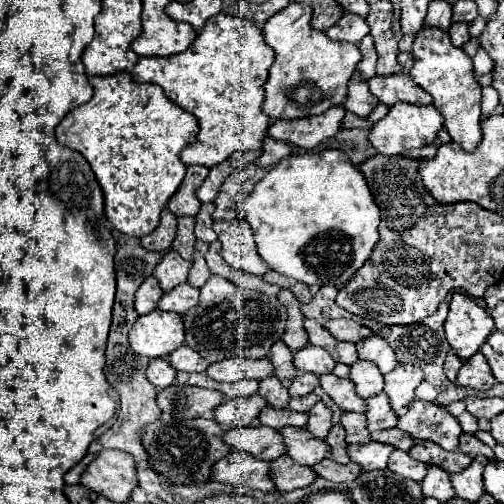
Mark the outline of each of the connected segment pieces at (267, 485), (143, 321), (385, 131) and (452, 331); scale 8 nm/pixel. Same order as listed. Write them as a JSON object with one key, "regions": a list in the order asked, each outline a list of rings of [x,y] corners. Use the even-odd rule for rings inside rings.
{"regions":[[[[240,450],[230,452],[220,462],[212,466],[212,480],[232,484],[232,486],[246,486],[246,488],[258,488],[272,492],[272,478],[268,478],[268,462],[260,462],[258,458],[252,458],[250,454],[244,454]]],[[[156,308],[150,314],[138,316],[128,338],[136,354],[146,358],[166,358],[184,344],[182,316]]],[[[398,102],[396,106],[390,108],[390,112],[378,120],[372,130],[370,130],[370,142],[372,146],[384,154],[384,156],[394,156],[394,154],[404,154],[410,148],[422,148],[430,146],[436,140],[438,130],[442,128],[442,116],[440,112],[430,104],[430,106],[412,106],[406,102]]],[[[454,294],[450,300],[450,312],[444,328],[446,340],[466,362],[492,334],[494,320],[486,308],[478,306],[466,294]]]]}

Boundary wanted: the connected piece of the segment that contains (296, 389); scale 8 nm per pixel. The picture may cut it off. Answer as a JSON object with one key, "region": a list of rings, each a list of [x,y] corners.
{"region":[[[298,372],[298,376],[294,378],[294,382],[290,386],[290,394],[292,396],[304,396],[304,394],[310,394],[316,386],[318,386],[318,376],[316,374]]]}

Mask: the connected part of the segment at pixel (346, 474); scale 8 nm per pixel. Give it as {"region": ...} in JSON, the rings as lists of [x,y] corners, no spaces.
{"region":[[[330,458],[328,460],[322,460],[318,462],[316,466],[312,466],[314,472],[330,482],[354,482],[356,476],[360,476],[364,470],[360,470],[360,466],[356,466],[356,462],[350,462],[350,464],[338,464],[338,462],[332,462]]]}

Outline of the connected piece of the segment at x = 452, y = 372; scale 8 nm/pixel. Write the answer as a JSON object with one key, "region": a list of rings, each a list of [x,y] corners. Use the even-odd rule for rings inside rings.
{"region":[[[450,352],[450,354],[446,356],[446,362],[444,362],[444,372],[446,372],[448,380],[456,382],[456,374],[458,374],[460,368],[462,368],[462,360],[460,360],[456,354]]]}

